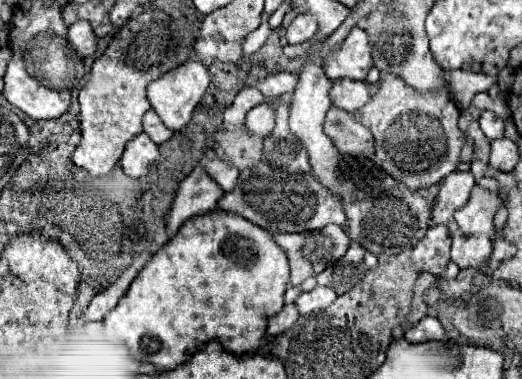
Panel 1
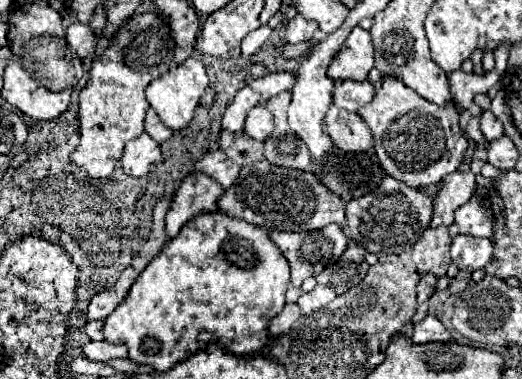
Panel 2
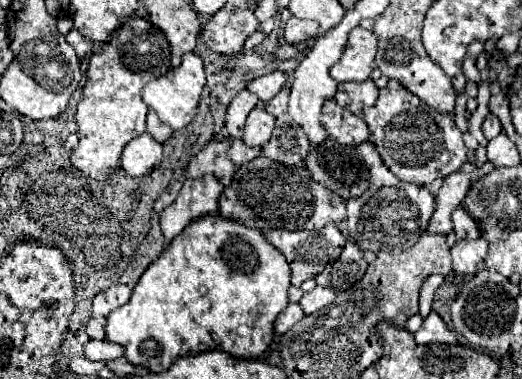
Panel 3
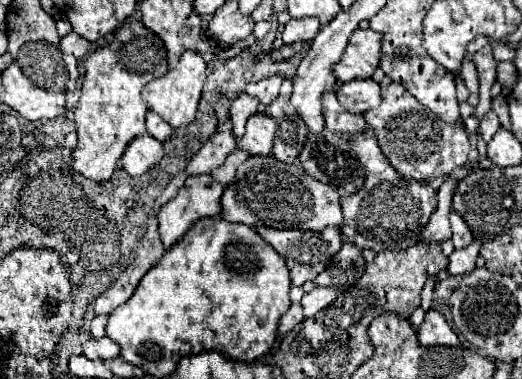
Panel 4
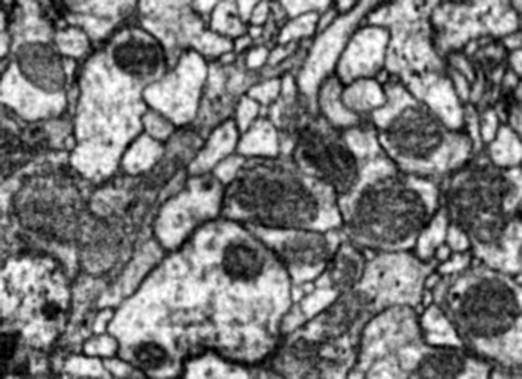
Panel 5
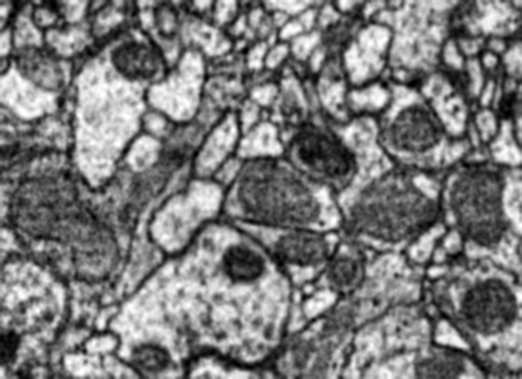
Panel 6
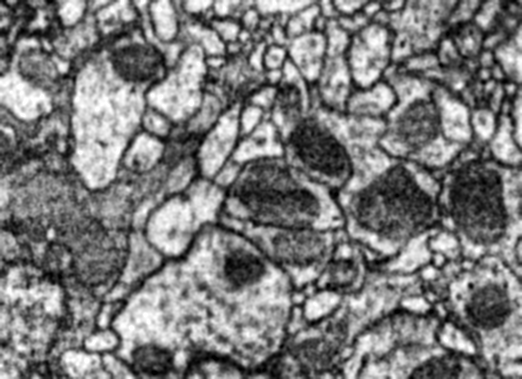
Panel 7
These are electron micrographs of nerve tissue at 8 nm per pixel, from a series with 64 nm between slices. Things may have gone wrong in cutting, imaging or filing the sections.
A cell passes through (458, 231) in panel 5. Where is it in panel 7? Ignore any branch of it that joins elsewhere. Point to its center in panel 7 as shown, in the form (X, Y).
(447, 243)

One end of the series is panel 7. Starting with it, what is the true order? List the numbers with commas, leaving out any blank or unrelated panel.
7, 6, 5, 4, 3, 2, 1

